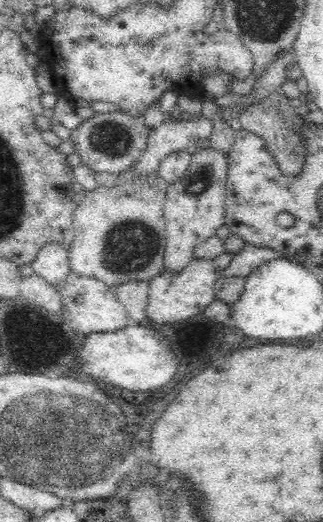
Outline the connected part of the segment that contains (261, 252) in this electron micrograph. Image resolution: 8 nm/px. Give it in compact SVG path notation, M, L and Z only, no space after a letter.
M245 243L245 246L233 255L229 266L221 270L223 276L229 278L233 276L246 277L254 268L268 260L282 257L281 253L275 252L271 248L259 248L252 244Z

